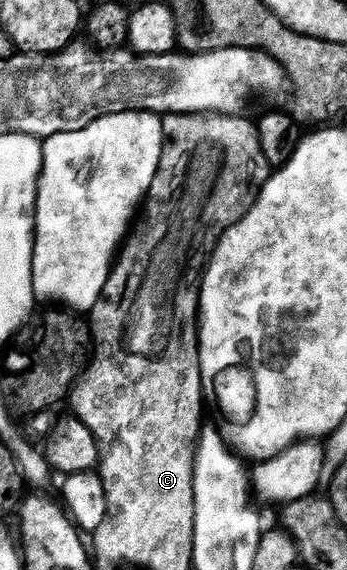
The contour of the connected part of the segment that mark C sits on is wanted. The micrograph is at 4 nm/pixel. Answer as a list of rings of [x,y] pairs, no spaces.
[[[175,112],[162,119],[165,145],[159,158],[159,170],[151,182],[148,196],[143,201],[143,215],[132,225],[127,239],[116,257],[113,271],[107,278],[107,286],[103,286],[103,294],[99,298],[99,302],[95,302],[92,312],[87,316],[89,328],[93,331],[93,357],[89,360],[89,369],[85,373],[80,373],[79,379],[72,389],[73,410],[71,412],[74,417],[81,420],[83,426],[87,426],[87,430],[96,440],[100,456],[99,475],[103,482],[105,501],[109,507],[107,523],[112,528],[123,528],[123,532],[127,528],[133,528],[133,536],[137,534],[139,544],[145,542],[143,540],[145,536],[149,536],[147,542],[157,544],[159,540],[153,536],[159,536],[159,534],[153,534],[153,532],[189,532],[189,524],[195,524],[193,483],[195,482],[198,441],[203,433],[201,415],[204,414],[205,407],[207,407],[205,387],[201,384],[201,363],[197,358],[201,277],[205,275],[209,258],[217,249],[221,235],[227,230],[231,230],[231,226],[238,224],[253,209],[271,175],[269,163],[263,154],[263,146],[259,142],[256,123],[240,124],[241,122],[236,116],[220,116],[217,112]]]

